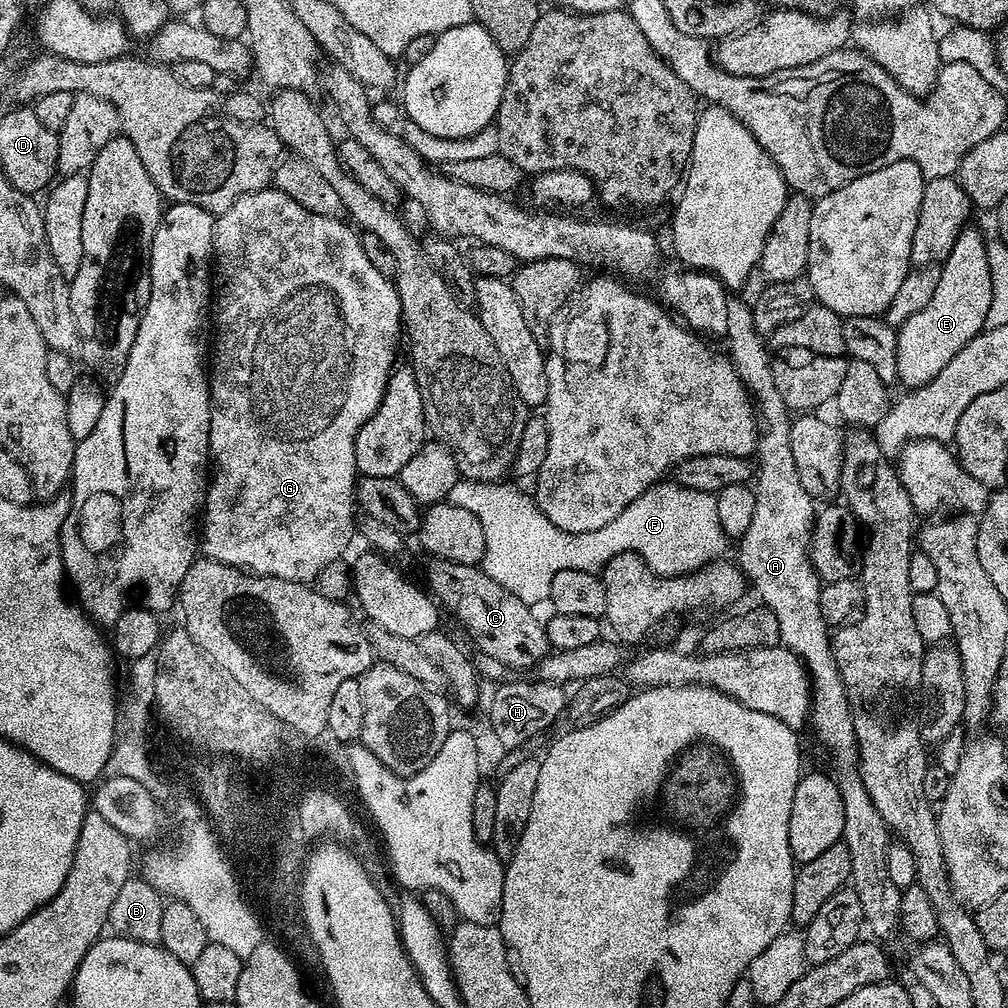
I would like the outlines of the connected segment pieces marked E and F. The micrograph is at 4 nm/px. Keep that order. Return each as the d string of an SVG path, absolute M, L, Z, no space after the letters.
M966 226L954 242L954 250L944 259L934 296L922 310L911 314L898 328L898 381L905 389L921 388L941 373L942 366L986 327L992 301L992 275L986 239L973 226Z
M457 478L447 498L447 503L454 506L462 506L462 510L470 510L478 522L482 522L482 534L486 534L486 550L482 567L484 573L498 586L506 586L510 594L522 598L529 606L545 603L550 594L550 582L554 582L554 574L558 570L586 570L599 573L605 564L623 552L633 552L643 558L659 576L687 577L699 568L705 568L709 562L717 559L726 543L726 537L722 530L722 522L718 522L718 502L715 495L702 490L687 488L675 482L661 482L647 488L614 522L606 522L602 530L593 532L564 532L536 505L535 499L528 496L520 488L515 488L509 482L478 482L477 480L465 480Z

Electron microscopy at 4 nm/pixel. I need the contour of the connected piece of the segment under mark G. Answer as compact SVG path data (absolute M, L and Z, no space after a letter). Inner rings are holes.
M269 186L250 194L242 194L242 198L238 198L238 202L234 202L234 206L230 206L230 210L221 212L215 217L212 225L212 254L214 257L214 320L216 316L216 349L213 352L211 349L210 352L210 395L212 398L212 409L210 410L208 450L212 469L208 491L202 505L202 552L209 560L217 560L235 568L242 568L257 576L273 576L274 578L312 582L315 581L318 570L322 570L322 566L341 559L345 555L344 551L347 550L352 536L354 540L353 525L351 523L344 524L344 500L351 501L353 499L354 485L358 479L356 470L356 435L358 434L358 430L362 430L364 423L372 417L374 410L378 410L378 406L384 397L384 391L388 389L388 379L391 378L398 364L398 361L396 361L396 347L399 344L401 347L402 344L402 321L400 318L398 290L395 283L389 277L380 273L370 262L370 258L366 258L366 254L362 250L360 236L355 227L349 226L340 218L326 218L322 214L310 214L310 210L298 206L298 202L294 202L294 198L282 194L275 186Z

